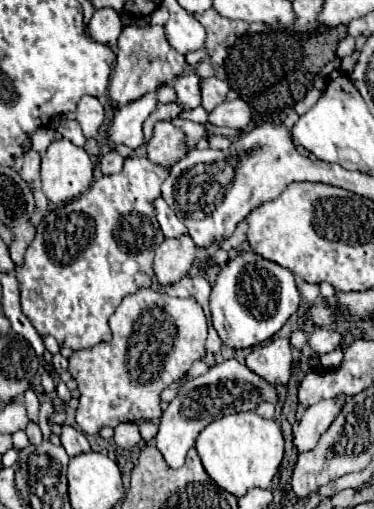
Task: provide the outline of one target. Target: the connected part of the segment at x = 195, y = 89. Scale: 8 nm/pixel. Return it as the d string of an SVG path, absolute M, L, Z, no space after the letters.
M190 71L188 75L180 75L174 81L176 93L178 93L178 103L184 105L184 109L194 109L200 105L200 87L202 87L202 77Z

